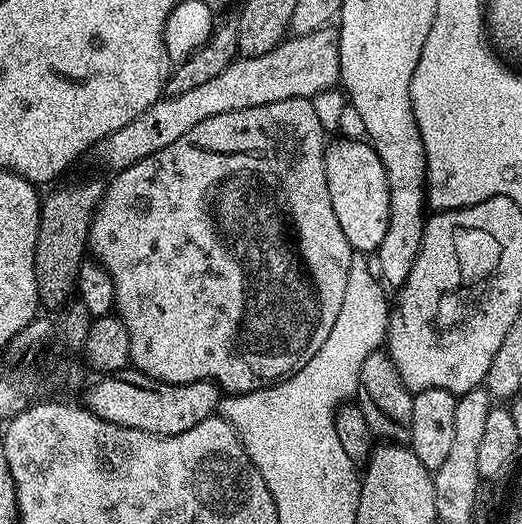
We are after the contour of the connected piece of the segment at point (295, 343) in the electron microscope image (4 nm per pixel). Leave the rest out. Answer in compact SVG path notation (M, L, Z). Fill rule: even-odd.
M285 98L281 102L269 102L265 106L249 106L249 110L233 110L229 114L216 114L213 118L205 118L205 122L197 122L189 134L181 134L177 142L169 142L165 150L157 150L157 154L149 154L149 158L141 158L133 166L116 171L115 181L106 185L103 199L99 201L99 207L95 209L95 216L91 219L91 239L89 252L94 259L109 270L115 287L115 312L122 320L125 330L129 330L129 350L131 351L130 363L134 371L144 372L149 378L160 380L166 384L188 384L198 380L211 380L218 384L220 389L227 394L240 392L256 392L258 388L266 388L280 380L285 380L293 375L298 368L305 366L317 350L321 350L321 342L329 338L329 330L333 330L333 322L337 322L337 314L341 310L341 302L345 302L345 282L349 282L349 266L353 249L341 231L337 222L337 214L333 214L333 202L329 202L329 182L325 182L325 150L329 143L328 137L323 131L321 122L317 119L317 113L313 111L308 98Z

